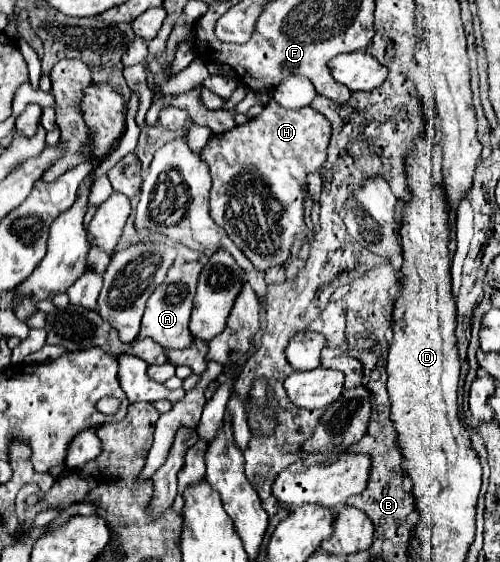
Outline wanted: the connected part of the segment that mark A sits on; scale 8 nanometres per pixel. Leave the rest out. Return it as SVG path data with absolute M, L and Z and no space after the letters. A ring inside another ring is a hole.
M190 261L190 263L174 265L168 271L166 281L148 299L148 305L146 305L146 311L142 317L142 329L138 335L140 339L152 337L162 347L172 347L172 349L184 349L192 343L192 335L188 331L188 321L190 321L192 299L196 295L196 283L198 283L200 269L202 269L202 265L198 261Z

